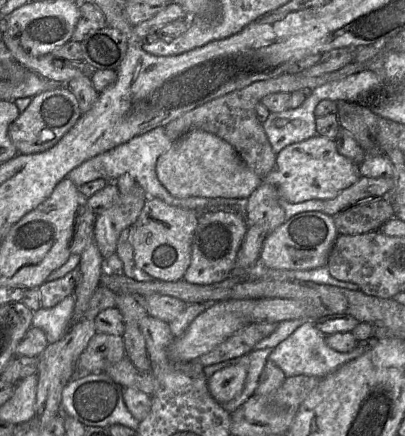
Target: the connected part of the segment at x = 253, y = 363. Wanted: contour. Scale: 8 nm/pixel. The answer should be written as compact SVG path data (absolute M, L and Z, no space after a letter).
M268 347L260 349L254 348L248 354L238 358L234 358L239 359L239 362L243 363L247 367L248 374L246 378L245 387L241 395L229 402L221 404L227 411L232 413L255 393L255 390L259 383L260 375L272 350L273 349Z

